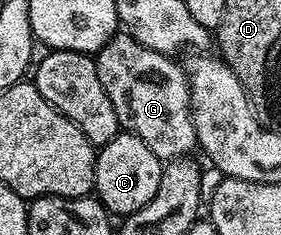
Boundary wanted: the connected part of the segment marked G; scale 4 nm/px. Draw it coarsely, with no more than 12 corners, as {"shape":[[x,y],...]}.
{"shape":[[118,33],[96,52],[121,122],[162,161],[197,147],[189,77]]}

